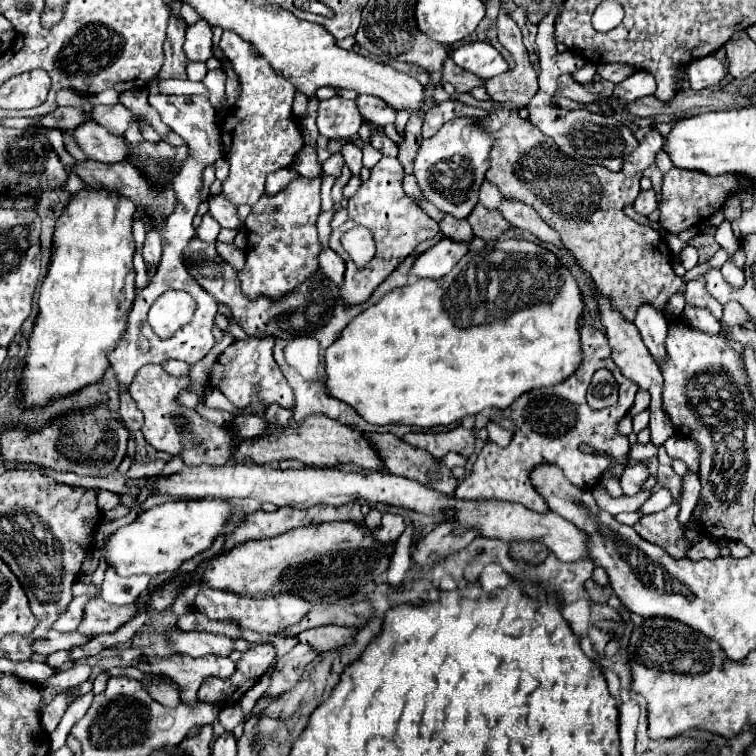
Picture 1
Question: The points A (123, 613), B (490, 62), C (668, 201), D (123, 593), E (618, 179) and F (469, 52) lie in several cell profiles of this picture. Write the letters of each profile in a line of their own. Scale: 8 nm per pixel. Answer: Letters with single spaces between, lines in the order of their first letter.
A
B F
C
D
E

